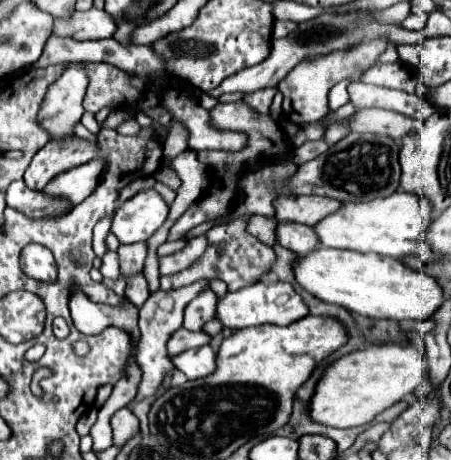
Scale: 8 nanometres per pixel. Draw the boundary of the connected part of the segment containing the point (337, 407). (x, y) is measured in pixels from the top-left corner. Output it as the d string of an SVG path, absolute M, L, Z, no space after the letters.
M367 345L361 351L349 353L341 359L337 359L333 365L325 369L325 375L317 383L315 397L311 399L311 417L317 423L329 425L329 427L339 427L339 429L349 429L349 427L359 427L365 423L371 423L381 411L389 409L403 397L415 393L415 389L421 385L421 379L425 375L425 357L423 353L417 351L415 345Z

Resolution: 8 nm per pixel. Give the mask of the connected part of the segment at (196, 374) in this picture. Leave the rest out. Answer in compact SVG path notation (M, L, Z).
M209 345L185 351L177 357L173 357L173 363L179 371L183 371L187 375L187 379L209 377L217 367L215 365L215 351Z

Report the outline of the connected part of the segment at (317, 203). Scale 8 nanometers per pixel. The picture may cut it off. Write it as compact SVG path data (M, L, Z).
M283 197L275 201L279 221L295 221L303 225L315 225L327 215L339 211L339 201L327 197Z

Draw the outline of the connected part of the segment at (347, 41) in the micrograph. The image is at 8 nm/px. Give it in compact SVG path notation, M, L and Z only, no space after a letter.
M361 11L361 13L343 13L343 15L321 15L313 21L305 21L299 23L297 31L289 33L283 39L275 39L271 43L271 55L263 61L257 63L255 67L247 67L231 77L227 77L215 91L211 91L213 97L219 97L221 93L255 93L267 87L277 87L277 83L303 59L307 57L315 57L315 55L325 55L327 51L337 51L337 49L347 49L353 43L359 43L363 39L373 39L373 37L381 37L381 39L389 39L395 45L401 43L423 43L423 35L417 31L409 31L403 27L393 27L393 25L377 25L371 21L371 13L369 11Z

